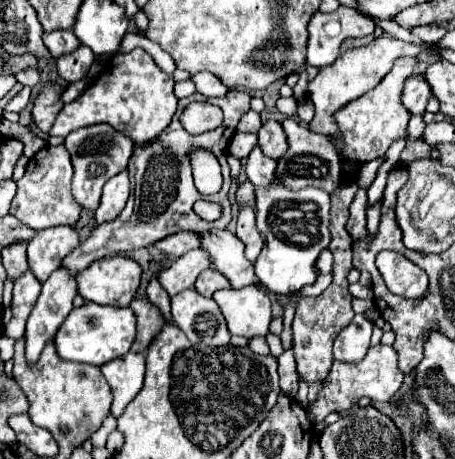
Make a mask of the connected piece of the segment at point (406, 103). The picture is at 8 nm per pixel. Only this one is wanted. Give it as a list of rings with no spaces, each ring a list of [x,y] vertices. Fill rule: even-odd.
[[[413,75],[405,81],[403,107],[407,107],[411,115],[423,115],[429,97],[431,97],[431,89],[427,87],[427,81],[423,79],[423,75]]]

